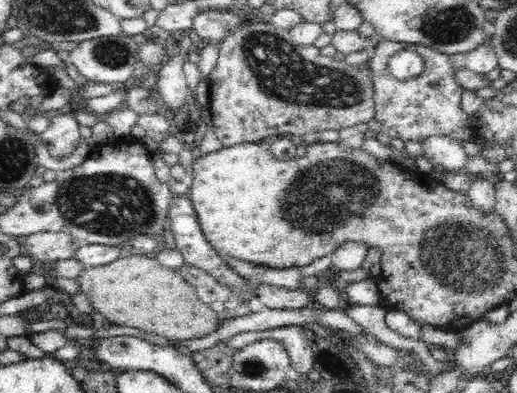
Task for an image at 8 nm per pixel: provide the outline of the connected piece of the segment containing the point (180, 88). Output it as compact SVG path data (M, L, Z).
M180 30L176 38L179 42L180 51L171 59L164 61L163 67L158 73L159 79L154 87L160 102L165 103L169 108L169 115L173 109L191 100L186 74L182 66L184 58L194 46L189 37L189 30Z

